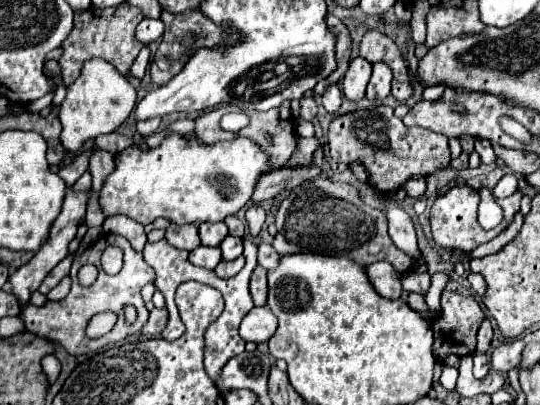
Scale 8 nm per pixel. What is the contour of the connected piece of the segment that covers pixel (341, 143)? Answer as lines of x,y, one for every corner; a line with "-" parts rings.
386,105
336,115
328,127
328,139
332,159
344,165
360,163
366,169
370,187
380,195
398,191
410,177
428,177
450,167
448,137
426,129
408,129

